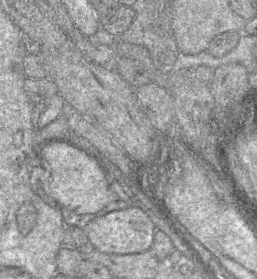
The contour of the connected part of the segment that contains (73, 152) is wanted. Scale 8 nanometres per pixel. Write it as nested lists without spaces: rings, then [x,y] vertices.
[[[56,142],[42,149],[42,157],[50,172],[49,178],[44,180],[44,191],[57,206],[77,214],[92,214],[109,203],[108,175],[89,151]]]

